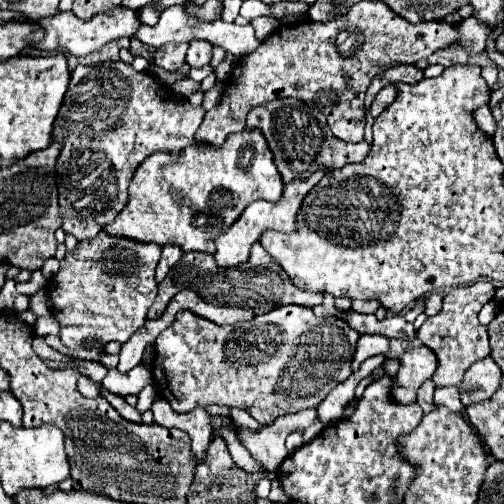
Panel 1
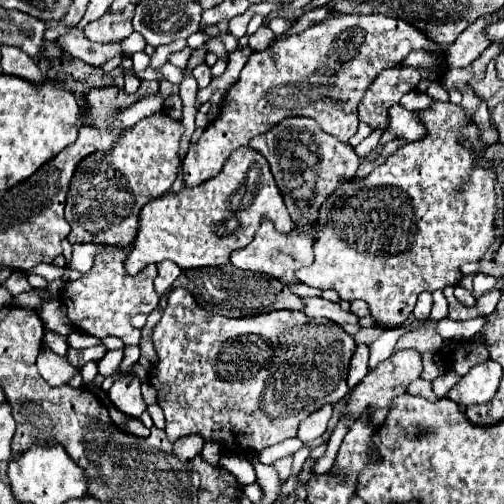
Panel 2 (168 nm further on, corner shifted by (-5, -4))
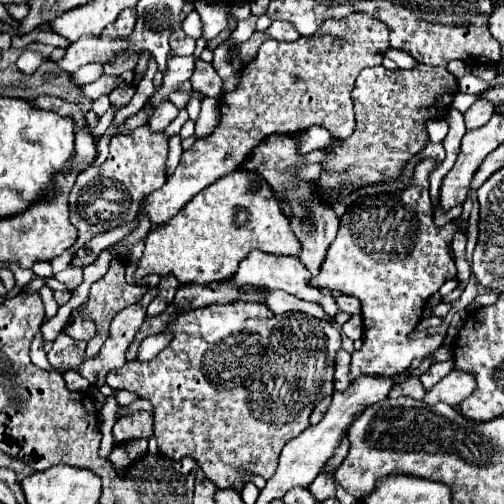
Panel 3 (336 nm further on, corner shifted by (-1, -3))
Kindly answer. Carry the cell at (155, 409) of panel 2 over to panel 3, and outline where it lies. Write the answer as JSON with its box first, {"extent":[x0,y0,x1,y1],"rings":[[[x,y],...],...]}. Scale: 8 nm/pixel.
{"extent":[116,399,152,419],"rings":[[[138,399],[138,401],[134,401],[134,403],[128,405],[128,407],[120,407],[120,411],[116,413],[116,419],[118,419],[120,415],[138,413],[138,411],[148,411],[148,413],[152,413],[152,405],[150,405],[150,401],[146,401],[146,399]]]}

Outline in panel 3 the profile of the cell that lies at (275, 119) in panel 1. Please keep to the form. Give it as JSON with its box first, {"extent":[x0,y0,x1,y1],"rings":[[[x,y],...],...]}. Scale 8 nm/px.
{"extent":[242,135,338,275],"rings":[[[270,135],[252,151],[252,155],[244,161],[242,167],[250,169],[250,171],[258,171],[276,189],[278,203],[282,199],[286,199],[294,207],[294,217],[292,219],[288,217],[288,221],[290,221],[294,235],[302,243],[300,261],[312,275],[318,275],[322,259],[326,259],[326,251],[328,251],[330,243],[336,239],[338,219],[336,219],[334,209],[330,205],[322,203],[320,199],[312,199],[312,193],[310,193],[312,183],[310,181],[296,179],[296,169],[302,163],[302,155],[296,151],[296,147],[298,147],[298,137],[294,137],[294,135]]]}

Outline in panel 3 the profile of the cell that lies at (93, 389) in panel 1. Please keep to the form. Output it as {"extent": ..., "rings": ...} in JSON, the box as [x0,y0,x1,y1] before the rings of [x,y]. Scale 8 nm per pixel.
{"extent":[30,331,54,371],"rings":[[[38,331],[38,335],[36,335],[36,339],[34,339],[34,343],[30,345],[30,357],[32,357],[32,363],[34,363],[36,367],[46,369],[46,371],[54,371],[52,365],[48,363],[48,359],[46,359],[44,339],[42,339],[42,333],[40,333],[40,331]]]}

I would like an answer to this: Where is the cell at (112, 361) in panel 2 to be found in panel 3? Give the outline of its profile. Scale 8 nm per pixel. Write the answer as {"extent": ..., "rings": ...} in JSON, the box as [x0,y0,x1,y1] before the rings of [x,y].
{"extent":[106,303,340,491],"rings":[[[226,303],[226,305],[210,305],[210,307],[200,307],[194,311],[186,311],[180,313],[168,327],[168,331],[174,331],[174,341],[160,351],[152,361],[140,363],[140,361],[132,361],[126,363],[126,367],[122,367],[120,371],[108,373],[106,383],[112,389],[128,389],[132,393],[136,393],[142,399],[148,399],[152,403],[152,417],[154,417],[154,433],[156,433],[156,441],[160,447],[160,453],[166,455],[168,459],[180,461],[182,457],[192,457],[194,461],[198,461],[200,469],[204,471],[204,475],[214,481],[214,485],[218,489],[234,489],[234,491],[242,491],[244,485],[248,483],[248,479],[244,479],[246,473],[250,475],[260,475],[266,481],[274,475],[276,465],[278,465],[278,455],[282,451],[282,447],[298,437],[306,427],[310,427],[310,413],[314,411],[316,403],[334,393],[334,385],[332,385],[332,375],[334,375],[334,357],[336,351],[340,349],[340,333],[338,329],[334,329],[332,323],[304,315],[304,313],[286,313],[286,315],[274,315],[268,319],[260,319],[260,317],[248,317],[248,319],[240,319],[240,303]]]}

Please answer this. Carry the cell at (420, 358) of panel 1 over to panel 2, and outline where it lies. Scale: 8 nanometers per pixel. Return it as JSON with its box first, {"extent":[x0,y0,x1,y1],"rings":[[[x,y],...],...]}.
{"extent":[346,350,424,424],"rings":[[[400,350],[400,352],[392,354],[388,360],[380,362],[374,370],[370,370],[366,374],[366,378],[352,390],[352,398],[346,406],[346,412],[352,414],[354,418],[358,418],[366,408],[370,408],[372,422],[382,424],[390,412],[392,400],[398,398],[400,394],[404,394],[408,384],[420,378],[422,370],[424,370],[424,362],[422,362],[422,354],[418,350]]]}

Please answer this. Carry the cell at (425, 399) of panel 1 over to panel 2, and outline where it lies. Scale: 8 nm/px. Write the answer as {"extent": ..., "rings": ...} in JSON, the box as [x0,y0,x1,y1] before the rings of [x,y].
{"extent":[408,378,438,402],"rings":[[[422,378],[416,380],[414,384],[410,384],[408,394],[412,394],[412,396],[422,396],[422,398],[426,398],[426,400],[430,400],[430,402],[438,400],[438,398],[434,396],[434,392],[432,392],[432,384],[426,382],[426,380],[422,380]]]}

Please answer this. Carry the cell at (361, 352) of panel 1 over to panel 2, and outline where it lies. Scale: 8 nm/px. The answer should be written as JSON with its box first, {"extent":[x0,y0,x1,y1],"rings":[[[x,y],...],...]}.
{"extent":[348,344,370,388],"rings":[[[358,344],[356,352],[354,352],[354,358],[350,362],[350,372],[348,372],[348,386],[350,388],[354,388],[366,376],[368,356],[370,356],[370,348],[366,344]]]}

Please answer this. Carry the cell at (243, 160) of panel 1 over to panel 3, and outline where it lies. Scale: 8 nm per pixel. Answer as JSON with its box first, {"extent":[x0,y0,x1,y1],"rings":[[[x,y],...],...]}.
{"extent":[134,169,302,285],"rings":[[[236,169],[200,191],[164,227],[148,233],[134,281],[138,283],[138,277],[154,273],[158,277],[174,275],[180,285],[210,285],[226,281],[236,273],[238,263],[254,249],[298,257],[302,247],[268,183],[258,173]]]}

